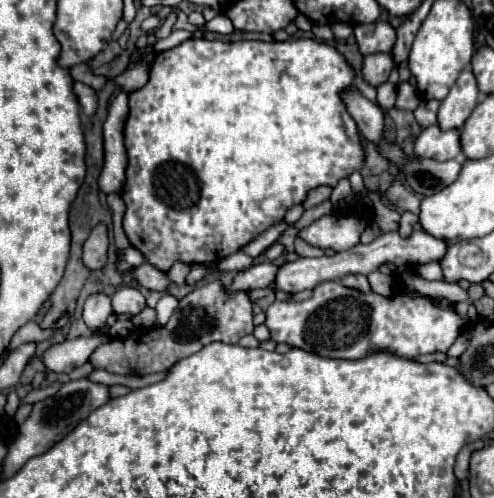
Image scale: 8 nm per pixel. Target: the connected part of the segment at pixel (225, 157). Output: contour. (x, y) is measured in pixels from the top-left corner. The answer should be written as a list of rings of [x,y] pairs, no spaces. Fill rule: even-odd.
[[[188,39],[184,43],[180,43],[178,47],[172,47],[168,51],[162,51],[162,53],[156,53],[152,65],[150,65],[150,71],[148,71],[148,83],[142,87],[142,89],[136,89],[136,91],[130,91],[128,93],[128,117],[124,121],[124,147],[126,147],[126,155],[128,155],[128,165],[126,165],[126,183],[120,191],[124,203],[126,203],[126,213],[124,213],[124,219],[122,219],[122,227],[124,227],[124,233],[126,237],[130,239],[130,245],[136,247],[144,257],[146,257],[146,263],[150,263],[152,267],[156,267],[158,271],[162,273],[168,273],[172,269],[174,263],[188,263],[188,265],[194,265],[194,263],[218,263],[222,261],[224,257],[236,253],[238,249],[242,249],[246,243],[250,243],[252,239],[256,239],[260,233],[264,233],[268,227],[280,223],[286,215],[286,211],[296,205],[296,203],[302,203],[306,199],[306,193],[318,185],[330,185],[334,187],[338,183],[338,179],[342,177],[348,177],[352,171],[360,169],[362,163],[364,163],[364,149],[360,147],[360,137],[358,137],[358,129],[356,129],[356,123],[352,121],[352,117],[346,115],[346,107],[342,105],[338,93],[342,89],[348,89],[352,85],[352,69],[348,67],[346,59],[330,45],[326,43],[318,43],[318,41],[312,41],[312,39],[298,39],[298,41],[284,41],[284,43],[264,43],[264,41],[238,41],[238,43],[222,43],[222,41],[206,41],[206,39]]]

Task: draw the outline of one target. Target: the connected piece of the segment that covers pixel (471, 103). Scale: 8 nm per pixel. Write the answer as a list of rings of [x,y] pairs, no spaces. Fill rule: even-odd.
[[[464,69],[450,89],[448,97],[442,101],[438,111],[438,127],[442,131],[462,129],[474,107],[478,105],[478,87],[470,69]]]

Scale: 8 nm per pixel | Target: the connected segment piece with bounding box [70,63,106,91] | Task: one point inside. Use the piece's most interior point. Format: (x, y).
(82, 73)

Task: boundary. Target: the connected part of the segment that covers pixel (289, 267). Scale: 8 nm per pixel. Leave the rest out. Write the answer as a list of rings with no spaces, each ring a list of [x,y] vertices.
[[[390,231],[390,233],[380,235],[378,239],[374,239],[368,245],[360,243],[352,249],[334,253],[332,257],[328,257],[328,255],[322,255],[322,257],[316,257],[316,259],[298,257],[296,261],[288,261],[278,269],[274,285],[276,285],[276,291],[298,293],[298,291],[304,291],[304,289],[314,289],[316,285],[320,285],[324,281],[340,281],[346,275],[370,275],[370,273],[378,271],[378,267],[384,265],[384,263],[392,263],[392,265],[398,265],[398,267],[408,265],[408,263],[414,263],[414,265],[424,265],[424,263],[432,263],[432,261],[440,263],[444,259],[446,251],[448,251],[446,241],[436,239],[436,237],[432,237],[424,231],[412,231],[412,235],[408,239],[402,239],[398,235],[398,231]]]

